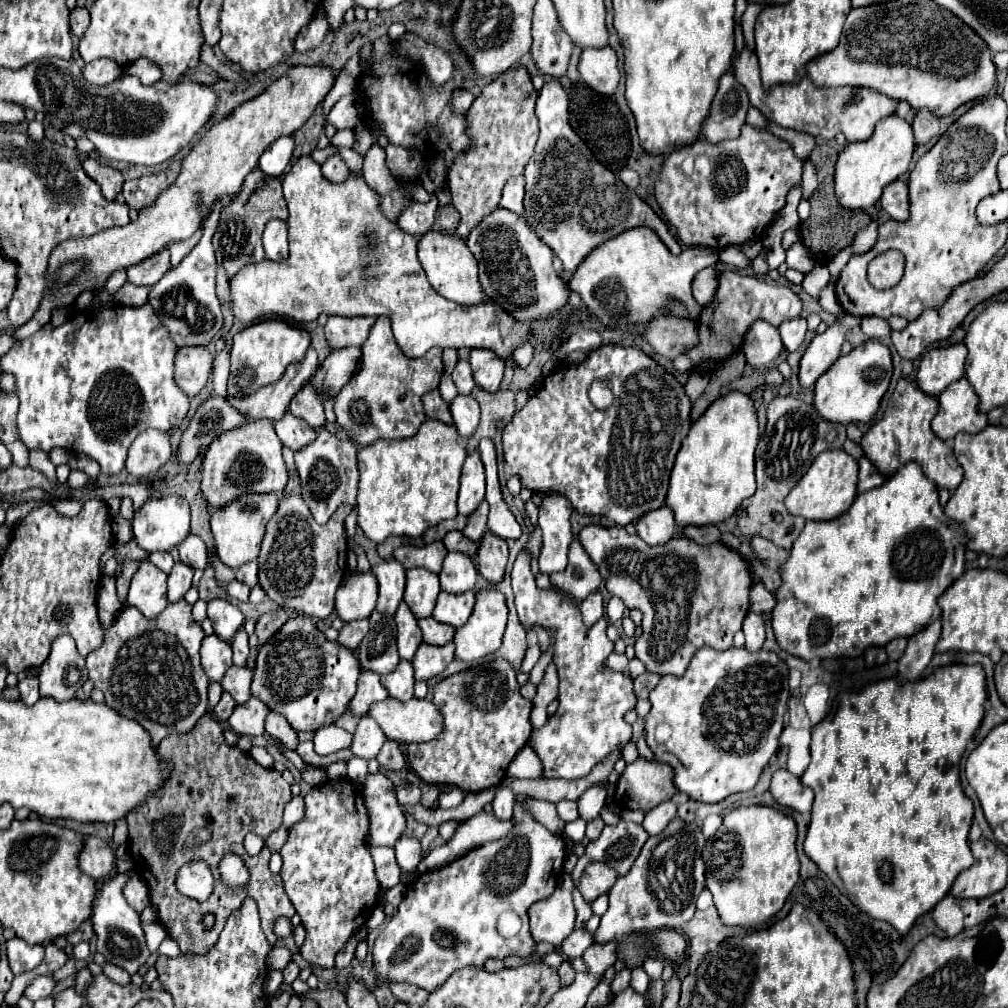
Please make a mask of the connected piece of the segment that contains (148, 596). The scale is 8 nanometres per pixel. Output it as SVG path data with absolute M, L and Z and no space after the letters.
M149 559L133 575L127 603L137 607L147 619L155 619L167 607L167 575Z

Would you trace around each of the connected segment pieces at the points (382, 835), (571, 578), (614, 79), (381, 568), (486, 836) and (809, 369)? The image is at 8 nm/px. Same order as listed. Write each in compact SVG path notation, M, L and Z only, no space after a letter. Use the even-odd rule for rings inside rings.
M383 773L369 775L363 783L363 801L369 811L369 843L393 847L405 831L405 815L397 803L393 783Z
M575 539L569 549L569 565L561 573L551 575L551 585L567 595L571 595L575 601L583 601L589 593L597 591L601 583L601 575L597 571L597 565L591 563L581 543Z
M611 47L605 49L585 49L579 61L581 79L601 95L615 95L619 85L617 55Z
M383 559L379 561L371 573L377 577L379 583L379 599L377 599L377 611L385 615L393 615L403 599L403 587L405 587L405 567L397 559Z
M483 810L475 817L461 821L453 837L443 847L433 849L421 859L417 871L425 873L431 869L441 869L449 865L453 859L459 859L461 855L471 851L473 847L481 847L481 843L499 839L501 835L507 835L509 831L511 831L511 821L503 823L495 819L492 813Z
M845 315L837 325L829 327L823 335L815 335L809 347L805 349L799 361L799 383L805 389L813 389L815 381L833 365L833 361L841 355L841 345L845 341L847 329L859 325L859 317Z

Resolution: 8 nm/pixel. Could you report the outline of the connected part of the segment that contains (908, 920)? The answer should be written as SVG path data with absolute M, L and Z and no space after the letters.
M949 665L913 683L897 683L897 679L885 679L879 683L869 684L857 693L841 693L831 723L819 723L813 727L811 763L805 775L801 777L801 783L815 791L815 801L813 801L813 819L803 849L809 855L809 859L849 897L849 901L855 907L859 907L863 913L871 915L873 919L891 923L901 935L905 935L911 929L911 925L919 915L931 911L949 893L951 885L955 883L961 871L969 869L975 863L967 839L971 819L973 819L973 803L963 793L959 781L959 763L967 749L969 739L973 737L975 729L983 719L985 699L987 699L985 671L981 665Z

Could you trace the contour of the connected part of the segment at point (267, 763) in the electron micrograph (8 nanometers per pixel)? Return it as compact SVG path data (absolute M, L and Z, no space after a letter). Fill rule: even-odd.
M253 747L253 749L251 749L251 755L253 755L263 767L273 767L273 761L275 761L275 759L273 759L273 755L271 755L265 747Z

